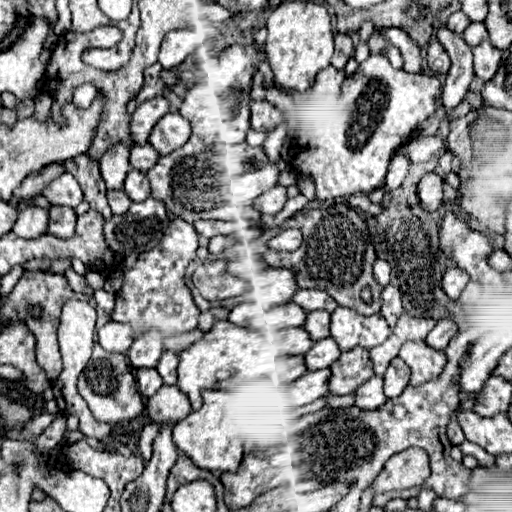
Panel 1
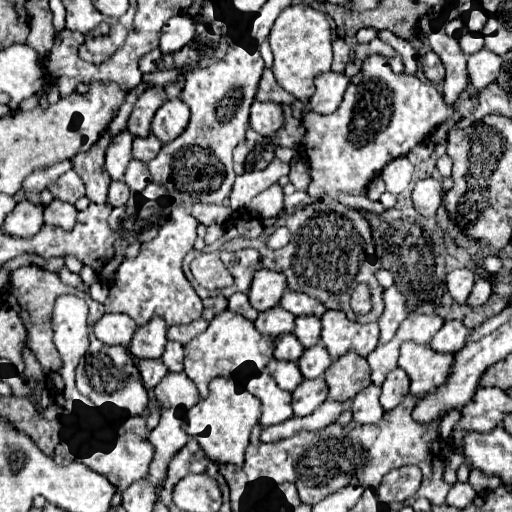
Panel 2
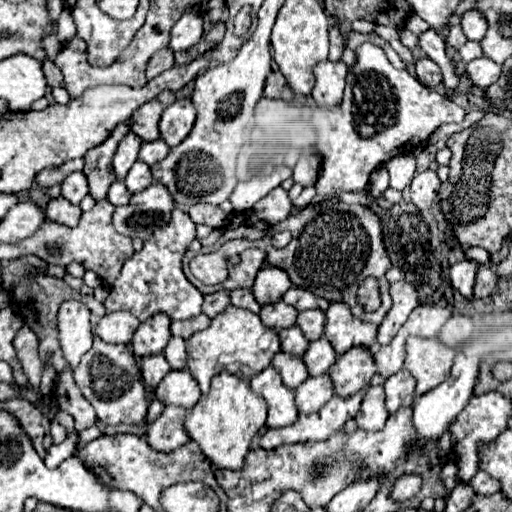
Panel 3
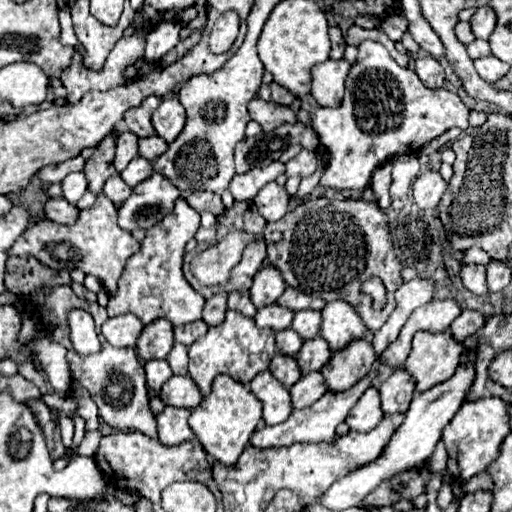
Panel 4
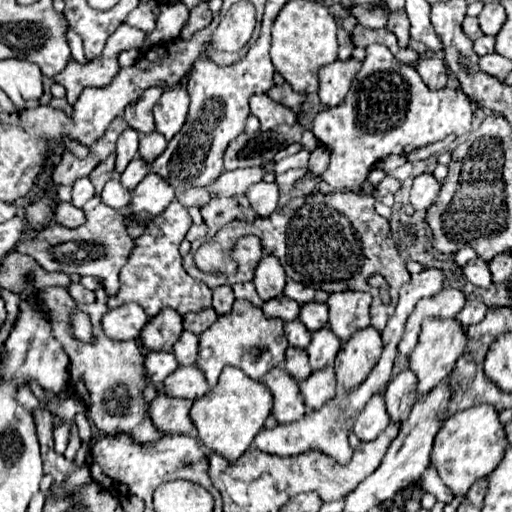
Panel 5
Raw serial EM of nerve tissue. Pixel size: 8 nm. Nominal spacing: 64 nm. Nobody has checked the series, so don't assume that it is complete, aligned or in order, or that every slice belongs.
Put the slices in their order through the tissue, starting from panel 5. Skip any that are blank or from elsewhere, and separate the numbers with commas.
5, 4, 3, 2, 1

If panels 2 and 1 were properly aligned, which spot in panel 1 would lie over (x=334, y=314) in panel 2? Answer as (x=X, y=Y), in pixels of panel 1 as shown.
(x=345, y=307)

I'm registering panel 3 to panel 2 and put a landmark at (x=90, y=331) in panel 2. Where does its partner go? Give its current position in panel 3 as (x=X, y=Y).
(x=91, y=330)

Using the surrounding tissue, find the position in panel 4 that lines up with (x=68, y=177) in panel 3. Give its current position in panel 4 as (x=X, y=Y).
(x=62, y=177)

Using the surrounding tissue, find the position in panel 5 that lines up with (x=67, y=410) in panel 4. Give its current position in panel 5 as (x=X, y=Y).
(x=59, y=414)

